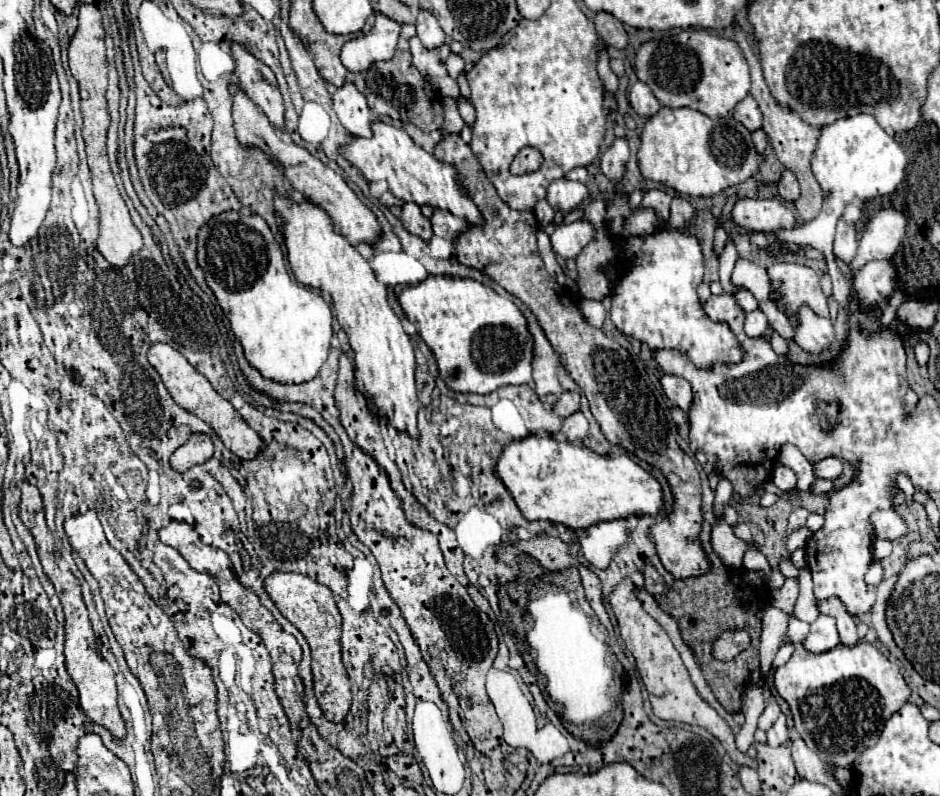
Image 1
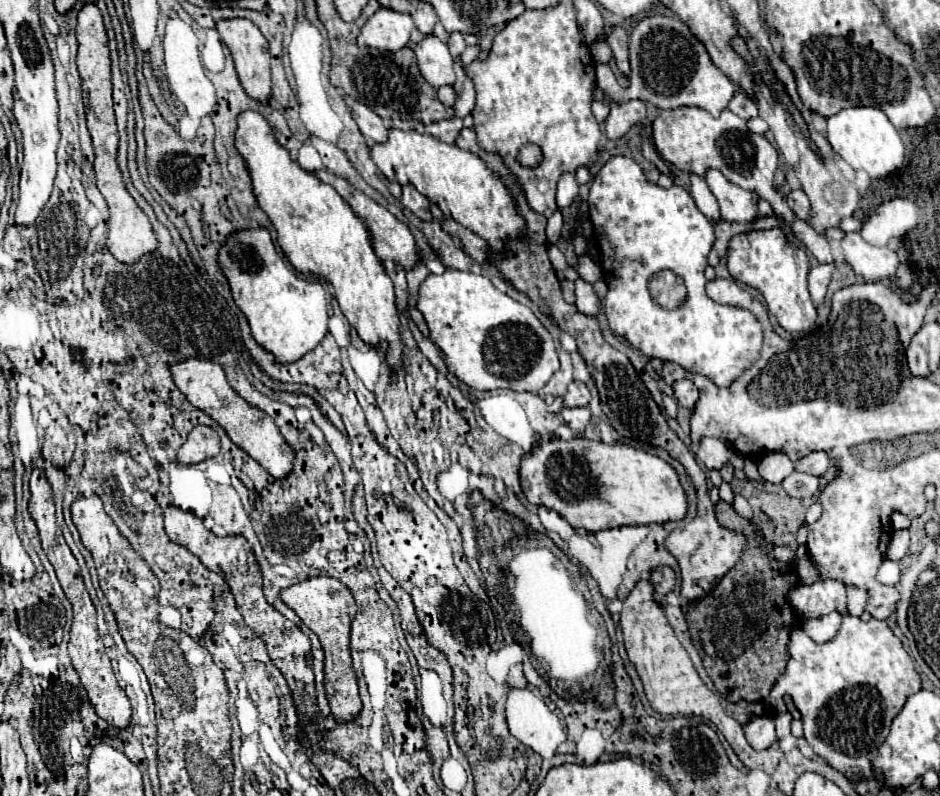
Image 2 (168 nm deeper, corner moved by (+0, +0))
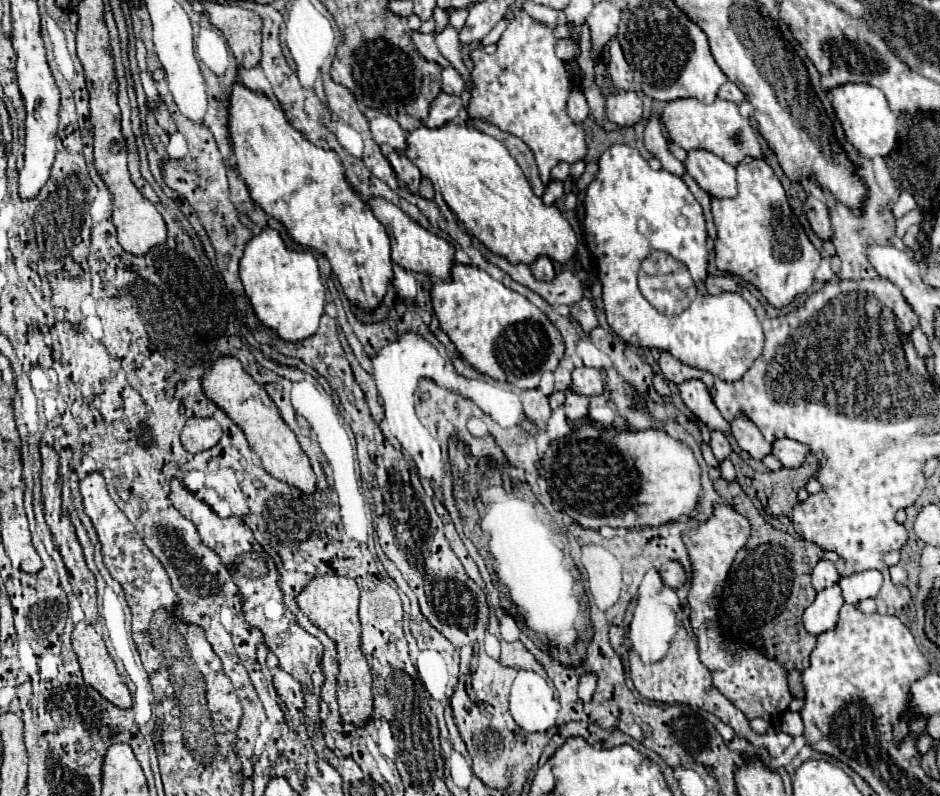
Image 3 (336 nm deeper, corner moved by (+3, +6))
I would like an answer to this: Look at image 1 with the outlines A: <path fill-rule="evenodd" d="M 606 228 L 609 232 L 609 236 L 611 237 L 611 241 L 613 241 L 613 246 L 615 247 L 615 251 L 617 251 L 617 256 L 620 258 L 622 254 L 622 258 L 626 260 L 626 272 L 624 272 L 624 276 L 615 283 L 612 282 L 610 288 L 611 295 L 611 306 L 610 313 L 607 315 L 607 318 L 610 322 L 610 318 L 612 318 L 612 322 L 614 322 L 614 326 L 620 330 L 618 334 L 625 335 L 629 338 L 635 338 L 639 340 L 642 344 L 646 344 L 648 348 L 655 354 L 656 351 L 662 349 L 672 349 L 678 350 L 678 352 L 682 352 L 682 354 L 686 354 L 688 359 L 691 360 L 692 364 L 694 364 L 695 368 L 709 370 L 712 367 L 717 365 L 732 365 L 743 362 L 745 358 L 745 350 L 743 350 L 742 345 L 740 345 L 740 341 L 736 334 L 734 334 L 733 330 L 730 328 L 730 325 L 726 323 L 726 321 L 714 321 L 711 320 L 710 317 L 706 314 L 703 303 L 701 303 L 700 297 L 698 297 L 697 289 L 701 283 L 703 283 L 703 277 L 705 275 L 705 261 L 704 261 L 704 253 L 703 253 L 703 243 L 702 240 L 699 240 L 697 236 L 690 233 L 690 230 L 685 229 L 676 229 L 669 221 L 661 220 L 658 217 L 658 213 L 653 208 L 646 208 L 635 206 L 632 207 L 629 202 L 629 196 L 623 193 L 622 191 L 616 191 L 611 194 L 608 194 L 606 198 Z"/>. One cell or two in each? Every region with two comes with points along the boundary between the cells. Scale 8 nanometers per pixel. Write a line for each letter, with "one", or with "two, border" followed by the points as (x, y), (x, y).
A: one

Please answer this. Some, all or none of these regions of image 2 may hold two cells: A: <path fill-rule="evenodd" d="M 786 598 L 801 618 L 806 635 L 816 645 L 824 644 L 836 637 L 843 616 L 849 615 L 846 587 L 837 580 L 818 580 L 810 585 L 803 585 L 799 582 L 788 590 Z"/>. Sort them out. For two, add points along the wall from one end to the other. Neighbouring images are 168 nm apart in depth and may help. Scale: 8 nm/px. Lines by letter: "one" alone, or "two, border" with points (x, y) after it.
A: two, border (842, 616), (838, 612), (830, 611), (817, 617), (805, 619), (802, 622)

